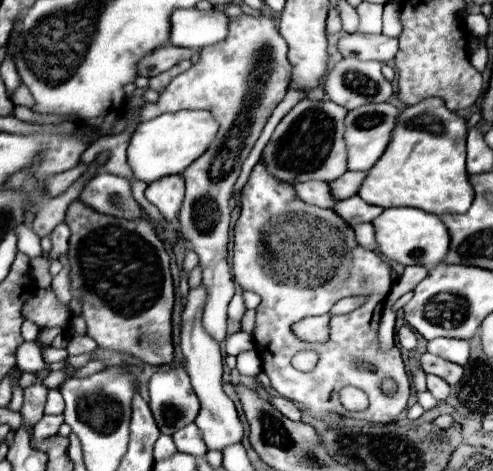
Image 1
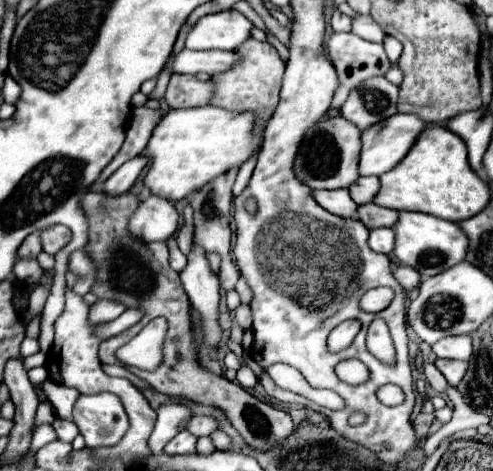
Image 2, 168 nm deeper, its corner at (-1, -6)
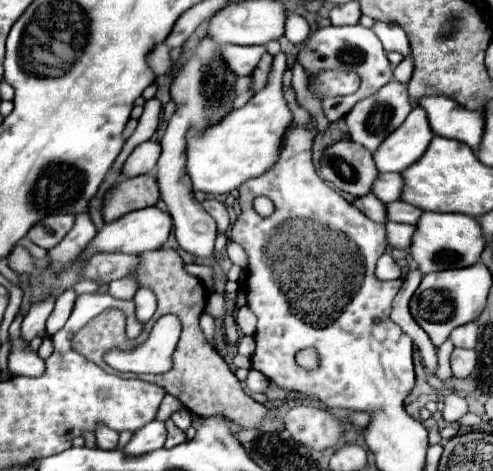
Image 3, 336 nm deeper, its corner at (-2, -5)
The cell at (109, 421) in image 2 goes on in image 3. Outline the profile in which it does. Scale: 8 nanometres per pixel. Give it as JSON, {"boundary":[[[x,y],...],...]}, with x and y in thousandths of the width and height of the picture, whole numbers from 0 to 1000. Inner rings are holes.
{"boundary":[[[219,907],[195,911],[195,941],[203,953],[235,953],[239,949],[239,919]]]}

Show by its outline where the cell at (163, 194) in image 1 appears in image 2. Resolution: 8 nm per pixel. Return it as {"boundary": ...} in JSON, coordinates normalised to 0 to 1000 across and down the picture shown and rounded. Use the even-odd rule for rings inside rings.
{"boundary":[[[306,412],[274,446],[262,488],[294,514],[339,510],[363,488],[363,450],[347,425]]]}

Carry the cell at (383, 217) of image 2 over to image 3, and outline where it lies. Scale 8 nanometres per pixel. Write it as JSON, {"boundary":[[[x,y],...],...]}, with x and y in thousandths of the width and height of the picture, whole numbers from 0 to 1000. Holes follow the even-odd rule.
{"boundary":[[[799,427],[799,431],[787,431],[787,452],[791,452],[791,469],[803,469],[803,473],[836,473],[852,465],[856,456],[856,444],[824,431],[824,427]]]}

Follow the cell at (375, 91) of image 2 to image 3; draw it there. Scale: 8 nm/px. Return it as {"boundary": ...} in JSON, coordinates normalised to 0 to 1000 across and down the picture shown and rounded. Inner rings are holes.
{"boundary":[[[791,172],[767,197],[759,197],[759,206],[746,206],[746,210],[730,214],[726,223],[718,223],[718,231],[702,244],[710,295],[759,325],[775,308],[775,299],[819,261],[819,253],[828,248],[832,236],[836,236],[836,223],[828,210],[824,180],[807,176],[807,172]]]}

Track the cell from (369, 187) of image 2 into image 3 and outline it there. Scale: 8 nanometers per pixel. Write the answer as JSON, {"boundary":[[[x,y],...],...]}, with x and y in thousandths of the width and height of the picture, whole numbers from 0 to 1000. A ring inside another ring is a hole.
{"boundary":[[[775,367],[767,376],[767,384],[759,389],[759,401],[755,410],[783,427],[783,431],[795,431],[795,427],[807,427],[811,414],[815,414],[815,401],[819,401],[819,380],[815,380],[815,367]]]}

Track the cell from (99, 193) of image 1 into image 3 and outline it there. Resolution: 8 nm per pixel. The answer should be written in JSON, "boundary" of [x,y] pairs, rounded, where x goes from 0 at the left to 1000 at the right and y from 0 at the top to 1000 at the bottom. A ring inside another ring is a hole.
{"boundary":[[[300,295],[300,299],[284,304],[256,342],[256,372],[276,376],[276,372],[304,367],[320,346],[325,325],[329,325],[329,312],[320,299]]]}

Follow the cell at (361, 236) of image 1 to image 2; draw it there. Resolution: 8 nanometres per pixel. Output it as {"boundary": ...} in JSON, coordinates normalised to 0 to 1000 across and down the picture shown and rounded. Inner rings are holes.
{"boundary":[[[765,484],[748,493],[748,527],[773,539],[789,539],[797,531],[797,488]]]}

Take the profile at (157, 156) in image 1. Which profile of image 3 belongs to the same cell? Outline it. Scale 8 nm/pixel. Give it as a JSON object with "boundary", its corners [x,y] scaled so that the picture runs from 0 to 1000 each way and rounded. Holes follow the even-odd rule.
{"boundary":[[[568,113],[556,121],[544,180],[527,189],[503,223],[475,231],[442,265],[402,282],[385,274],[381,282],[381,372],[389,376],[394,406],[418,406],[430,414],[462,414],[479,406],[495,384],[515,380],[548,363],[572,325],[572,299],[592,265],[592,236],[580,223],[572,202],[572,159],[580,146],[580,117]]]}

